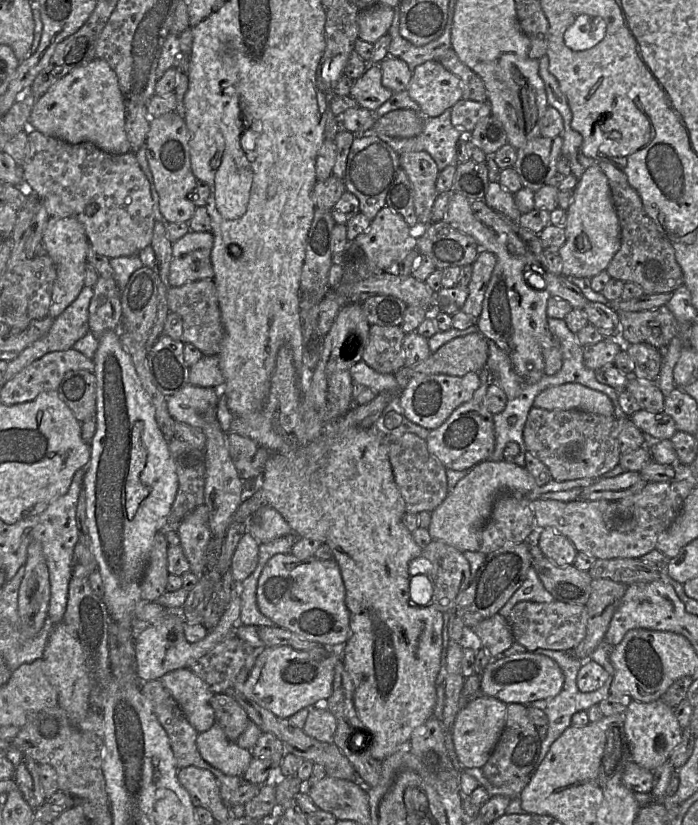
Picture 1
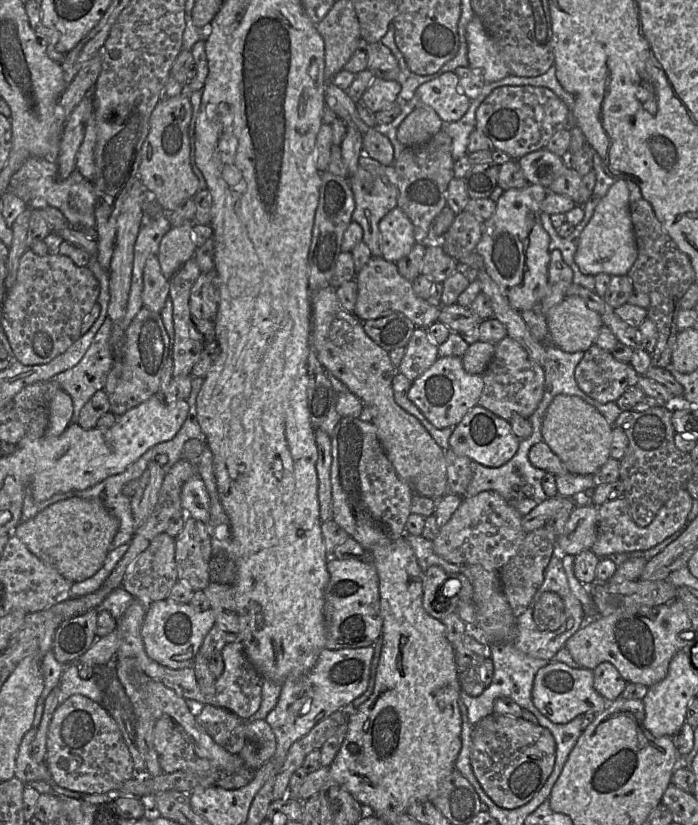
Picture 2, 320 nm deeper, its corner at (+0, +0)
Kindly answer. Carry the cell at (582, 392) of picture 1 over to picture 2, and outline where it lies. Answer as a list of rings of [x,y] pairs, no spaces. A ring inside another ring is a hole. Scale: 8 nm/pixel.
[[[559,394],[549,405],[542,423],[543,441],[559,457],[568,472],[574,475],[593,475],[610,458],[612,428],[604,416],[582,398]]]

